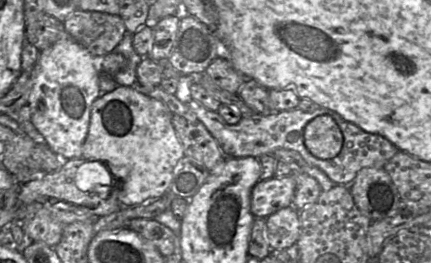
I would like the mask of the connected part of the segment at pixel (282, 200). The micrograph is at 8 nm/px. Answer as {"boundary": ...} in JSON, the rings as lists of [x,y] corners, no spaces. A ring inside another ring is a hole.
{"boundary":[[[292,175],[260,180],[252,189],[251,212],[255,218],[267,218],[285,207],[293,206],[296,182]]]}

